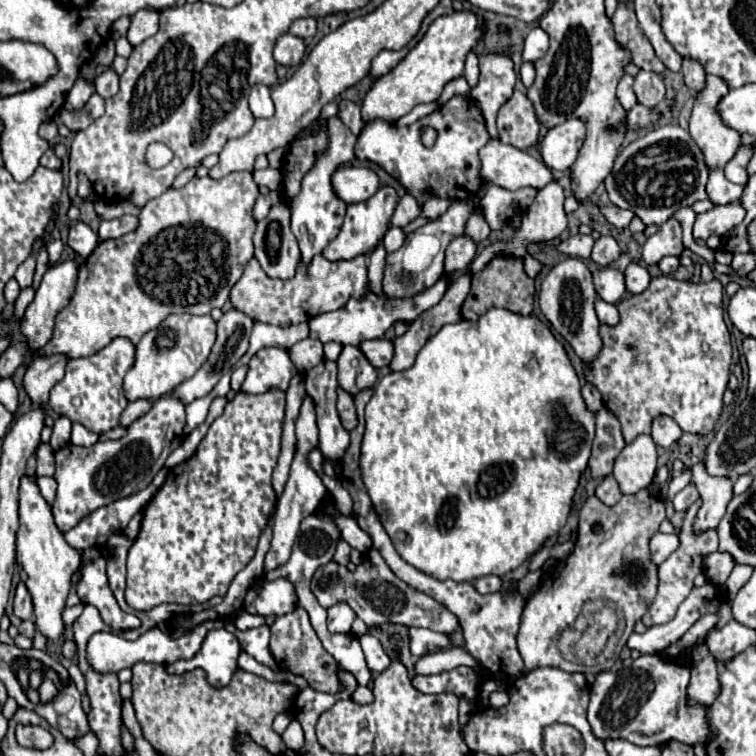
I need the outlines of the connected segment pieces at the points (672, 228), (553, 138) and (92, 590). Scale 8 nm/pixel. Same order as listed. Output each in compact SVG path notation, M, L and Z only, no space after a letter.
M670 218L660 226L660 230L646 240L642 246L642 260L652 266L658 264L664 256L680 256L684 250L682 246L682 228L678 220Z
M580 118L566 120L564 124L548 130L546 138L540 142L540 152L544 164L554 170L568 170L586 138L586 122Z
M94 558L86 564L82 564L80 580L76 584L76 594L84 604L96 606L100 610L104 624L108 624L112 630L116 630L116 628L130 630L130 628L140 626L140 620L134 614L126 614L118 606L118 602L108 586L104 558Z

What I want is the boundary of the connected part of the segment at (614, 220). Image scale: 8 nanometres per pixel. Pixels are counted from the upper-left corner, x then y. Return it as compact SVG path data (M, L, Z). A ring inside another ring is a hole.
M610 206L610 208L602 208L602 214L606 216L606 220L616 226L616 228L626 228L630 224L630 220L636 216L632 214L632 210L620 210L618 206Z

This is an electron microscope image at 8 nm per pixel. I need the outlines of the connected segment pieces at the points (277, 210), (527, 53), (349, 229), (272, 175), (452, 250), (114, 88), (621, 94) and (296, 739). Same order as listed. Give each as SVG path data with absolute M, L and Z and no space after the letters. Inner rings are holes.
M284 202L270 208L254 232L254 256L270 278L290 280L300 262L298 242L290 230L290 210Z
M536 26L536 28L528 34L528 38L526 38L526 42L524 42L522 60L524 60L524 62L536 62L538 58L542 58L542 56L546 54L546 50L548 50L548 34L546 34L540 26Z
M386 186L386 188L380 188L368 202L358 202L356 206L348 206L346 220L340 234L326 246L322 254L328 260L348 260L348 258L354 258L356 254L370 254L382 242L382 236L388 230L388 222L394 214L396 204L398 204L396 190Z
M266 168L266 170L252 170L254 182L258 186L268 186L270 190L282 192L282 174L274 168Z
M466 236L454 238L444 254L444 272L452 274L452 272L466 270L472 262L474 254L476 254L476 242L472 242Z
M108 68L94 80L94 86L102 98L110 98L118 92L118 74L112 68Z
M624 74L622 80L618 82L618 90L616 90L620 104L622 104L626 110L630 110L630 108L636 104L636 94L634 94L634 90L632 90L632 80L634 80L632 76Z
M296 718L282 732L282 740L284 740L284 744L290 750L300 750L302 748L302 744L304 744L304 732L302 732L302 726L300 726L300 722Z

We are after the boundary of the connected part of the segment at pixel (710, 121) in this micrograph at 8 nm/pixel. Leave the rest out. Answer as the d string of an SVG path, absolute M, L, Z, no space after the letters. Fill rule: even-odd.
M708 76L706 88L698 94L694 108L692 108L692 118L690 118L690 136L692 140L700 146L702 154L704 154L704 162L708 168L724 168L726 162L732 158L732 154L736 154L740 142L740 134L736 134L736 130L728 130L728 126L724 126L720 122L720 116L716 114L716 104L718 100L728 92L728 86L716 78L716 76Z

